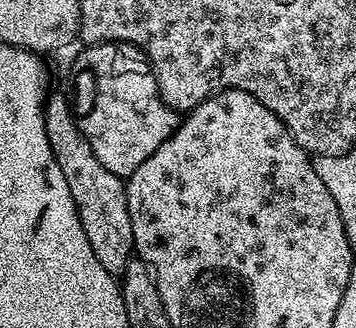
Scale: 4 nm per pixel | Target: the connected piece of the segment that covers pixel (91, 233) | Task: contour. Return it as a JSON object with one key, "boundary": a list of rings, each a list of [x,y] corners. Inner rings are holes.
{"boundary":[[[49,93],[44,103],[44,123],[50,148],[62,168],[62,176],[66,176],[70,196],[74,196],[74,204],[78,208],[78,220],[82,220],[82,232],[86,232],[86,240],[90,240],[94,256],[98,256],[106,272],[114,276],[123,275],[134,258],[134,228],[126,208],[125,179],[110,172],[110,168],[104,167],[98,156],[94,156],[94,148],[90,148],[80,130],[77,115],[72,115],[72,106],[62,95]]]}

